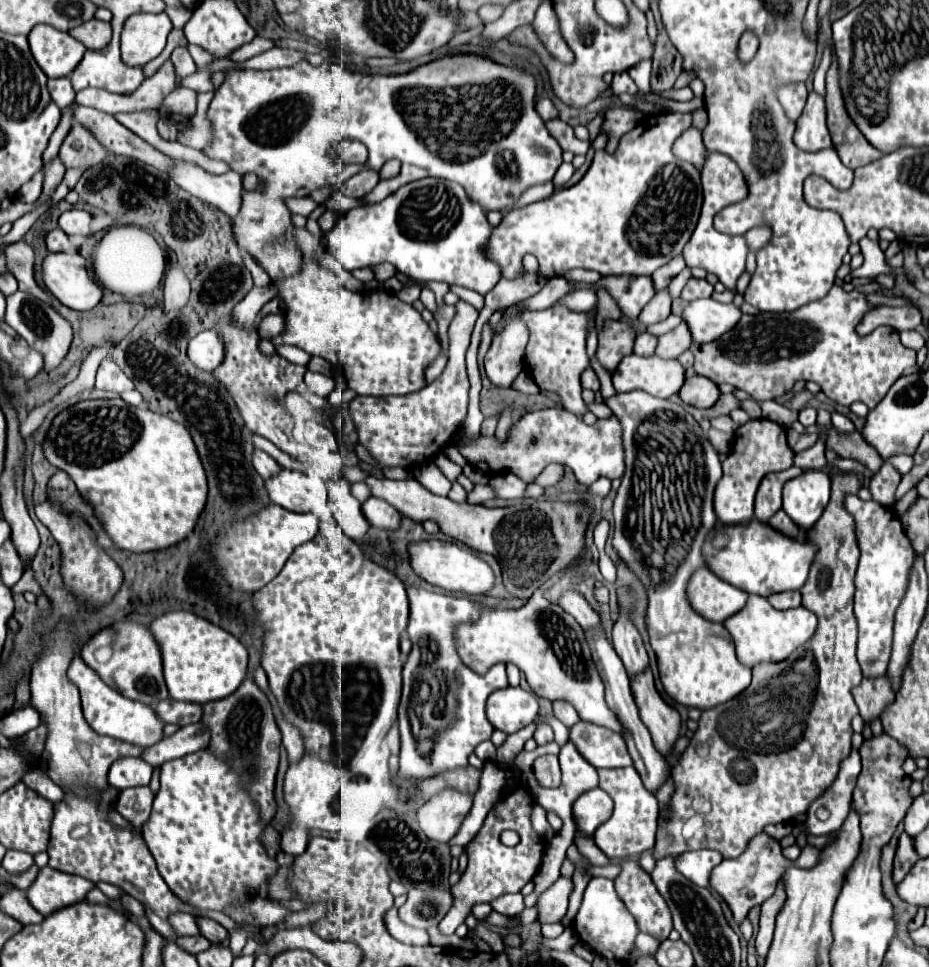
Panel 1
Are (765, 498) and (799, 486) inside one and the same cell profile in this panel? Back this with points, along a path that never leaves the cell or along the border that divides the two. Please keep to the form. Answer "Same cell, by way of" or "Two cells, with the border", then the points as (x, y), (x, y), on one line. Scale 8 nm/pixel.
Two cells, with the border (782, 510), (783, 486), (786, 484), (786, 481), (789, 481), (794, 477), (800, 476), (802, 473), (804, 473), (805, 470)

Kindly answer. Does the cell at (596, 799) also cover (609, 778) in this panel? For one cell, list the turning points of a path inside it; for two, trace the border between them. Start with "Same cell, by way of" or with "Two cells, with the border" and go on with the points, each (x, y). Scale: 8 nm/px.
Two cells, with the border (593, 837), (596, 829), (602, 823), (608, 821), (614, 812), (614, 801), (612, 801), (608, 793), (599, 788)

